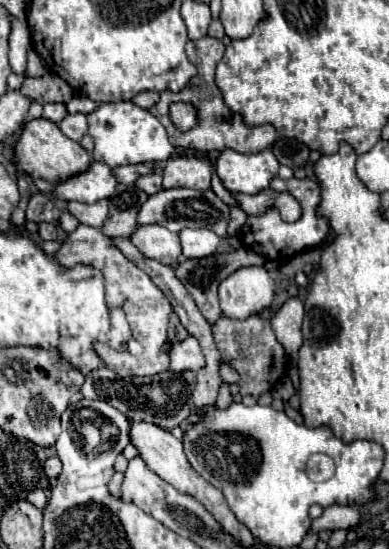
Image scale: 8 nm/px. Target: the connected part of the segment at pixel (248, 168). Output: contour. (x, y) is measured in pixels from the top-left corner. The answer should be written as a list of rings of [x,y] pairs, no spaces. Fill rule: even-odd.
[[[223,150],[217,158],[217,176],[229,192],[257,194],[269,188],[269,182],[277,176],[279,162],[271,150],[257,154],[239,154],[235,150]]]

